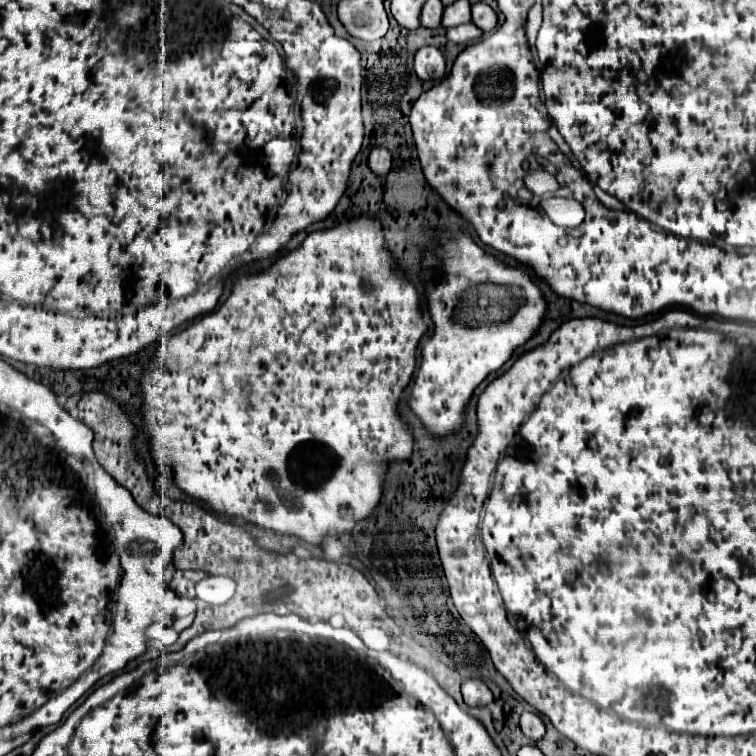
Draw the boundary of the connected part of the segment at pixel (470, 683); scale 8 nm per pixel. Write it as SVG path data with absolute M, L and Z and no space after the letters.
M477 678L465 680L461 684L461 694L463 694L463 700L467 706L487 706L489 702L493 702L493 694L487 688L487 684Z

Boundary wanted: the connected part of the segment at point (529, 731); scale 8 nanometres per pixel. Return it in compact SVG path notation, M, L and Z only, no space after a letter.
M525 710L525 712L521 714L521 718L519 718L519 726L521 726L523 734L529 736L531 740L535 740L535 742L537 742L539 738L543 738L543 734L545 734L543 720L539 718L537 712L529 712L529 710Z

